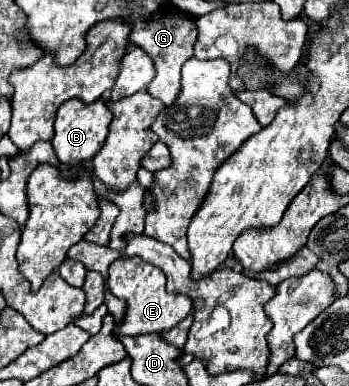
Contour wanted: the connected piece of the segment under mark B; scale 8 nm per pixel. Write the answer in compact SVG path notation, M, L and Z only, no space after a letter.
M68 99L60 105L54 121L54 153L58 155L60 163L78 165L82 161L90 161L96 151L100 151L100 143L104 143L108 135L108 125L112 121L112 113L108 111L104 99L96 99L94 103L84 103L82 99Z

